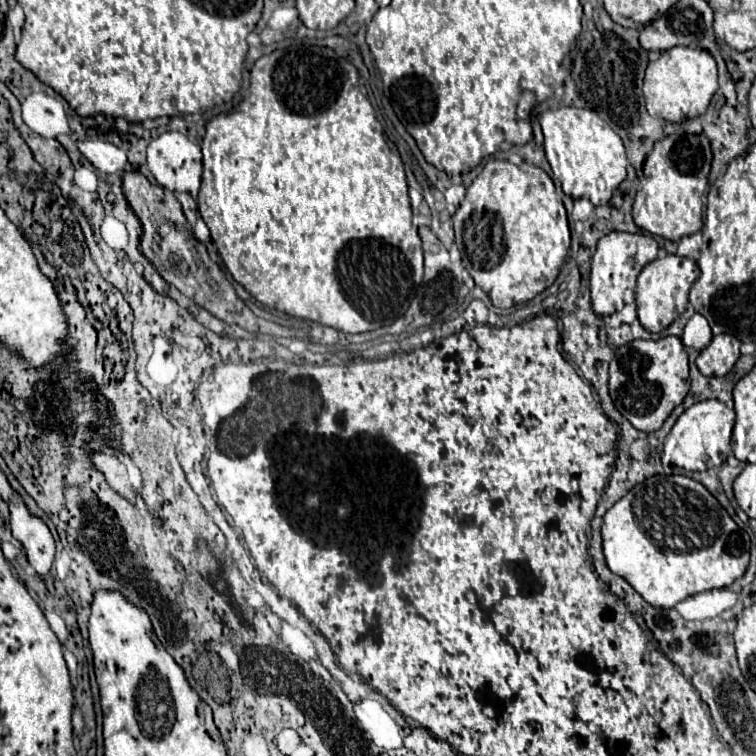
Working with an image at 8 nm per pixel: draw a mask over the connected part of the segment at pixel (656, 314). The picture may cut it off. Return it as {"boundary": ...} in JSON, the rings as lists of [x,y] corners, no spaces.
{"boundary":[[[667,254],[663,258],[653,260],[647,264],[639,278],[635,288],[635,302],[637,304],[637,316],[645,330],[649,332],[661,332],[665,330],[679,314],[685,312],[687,300],[689,300],[689,288],[699,276],[699,266],[695,260],[681,258],[677,254]]]}

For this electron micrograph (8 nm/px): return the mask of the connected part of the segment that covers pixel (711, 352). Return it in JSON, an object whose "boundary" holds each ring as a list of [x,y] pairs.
{"boundary":[[[731,334],[713,336],[711,344],[701,350],[697,368],[703,376],[725,376],[741,356],[741,342]]]}

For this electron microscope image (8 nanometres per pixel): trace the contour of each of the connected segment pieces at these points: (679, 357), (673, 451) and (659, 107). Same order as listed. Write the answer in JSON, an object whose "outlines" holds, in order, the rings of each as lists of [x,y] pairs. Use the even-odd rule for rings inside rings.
{"outlines":[[[[679,336],[633,340],[617,348],[609,366],[609,394],[615,408],[641,432],[657,432],[689,392],[689,360]]],[[[703,400],[693,404],[691,408],[687,408],[675,422],[675,426],[671,428],[671,432],[665,438],[663,444],[663,454],[661,460],[663,464],[671,464],[671,466],[679,466],[683,470],[707,470],[711,466],[721,466],[725,462],[725,458],[731,454],[731,430],[735,424],[735,410],[725,406],[719,400]],[[703,454],[709,456],[709,462],[703,462]]],[[[673,46],[671,50],[665,50],[659,60],[649,62],[643,80],[647,112],[653,118],[663,118],[667,122],[683,122],[685,118],[705,114],[715,90],[717,90],[715,58],[707,50],[689,46]]]]}

